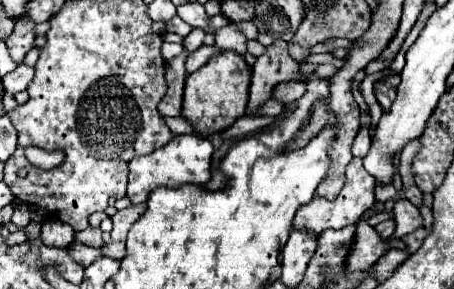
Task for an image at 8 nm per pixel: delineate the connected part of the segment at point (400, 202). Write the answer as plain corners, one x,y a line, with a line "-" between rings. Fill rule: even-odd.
396,199
394,201
394,221
396,221
396,231
388,241
400,239
422,225
422,217
420,217
418,207
412,205
408,199

